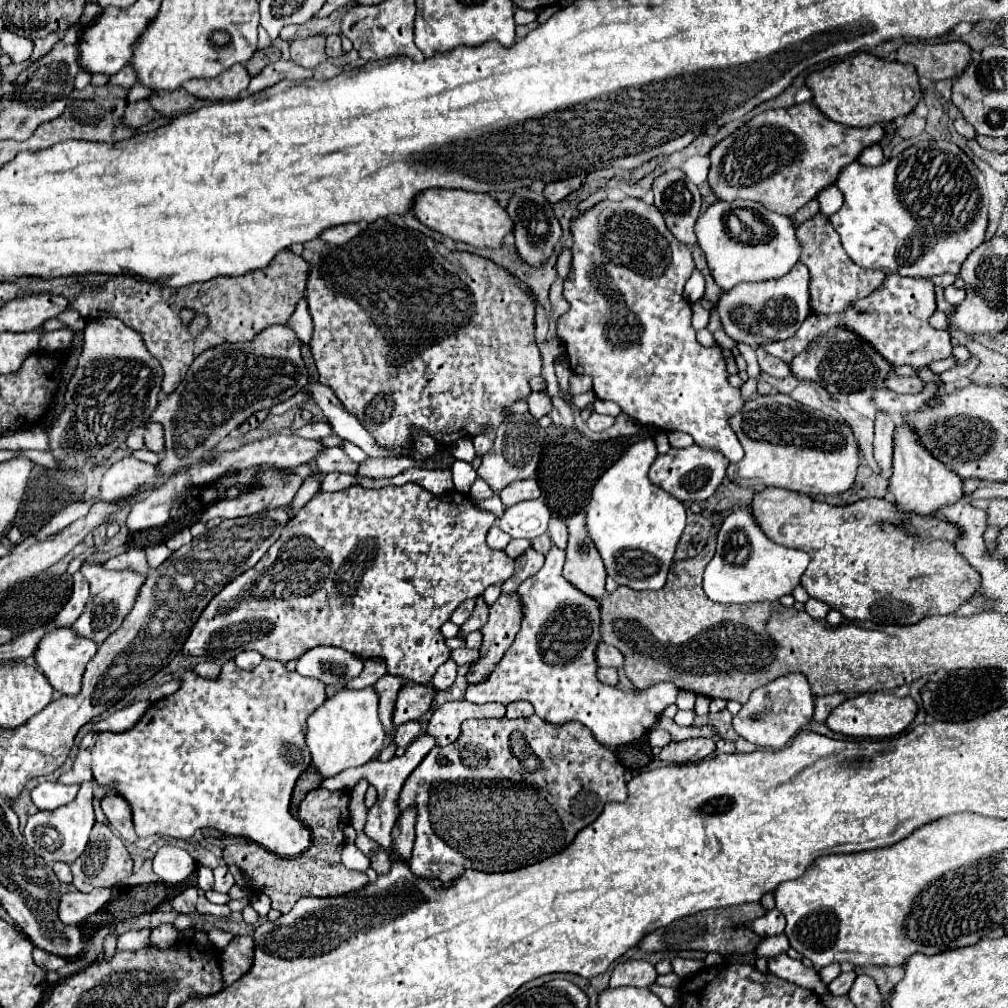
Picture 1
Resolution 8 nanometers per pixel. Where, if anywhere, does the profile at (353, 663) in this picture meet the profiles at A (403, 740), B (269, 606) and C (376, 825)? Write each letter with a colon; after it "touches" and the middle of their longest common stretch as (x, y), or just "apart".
A: apart
B: touches (334, 646)
C: apart

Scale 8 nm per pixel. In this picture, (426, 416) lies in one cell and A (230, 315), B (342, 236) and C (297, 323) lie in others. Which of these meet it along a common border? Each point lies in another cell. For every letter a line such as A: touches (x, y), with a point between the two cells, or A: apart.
A: touches (306, 281)
B: touches (345, 242)
C: touches (311, 319)

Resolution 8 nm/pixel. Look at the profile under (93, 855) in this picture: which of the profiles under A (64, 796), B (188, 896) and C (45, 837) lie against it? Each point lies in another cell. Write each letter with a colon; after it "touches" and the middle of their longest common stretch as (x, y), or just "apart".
A: apart
B: apart
C: touches (86, 845)

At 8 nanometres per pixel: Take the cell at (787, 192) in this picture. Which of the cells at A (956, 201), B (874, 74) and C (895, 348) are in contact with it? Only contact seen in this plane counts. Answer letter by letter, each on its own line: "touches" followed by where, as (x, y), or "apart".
A: touches (842, 170)
B: touches (839, 122)
C: apart

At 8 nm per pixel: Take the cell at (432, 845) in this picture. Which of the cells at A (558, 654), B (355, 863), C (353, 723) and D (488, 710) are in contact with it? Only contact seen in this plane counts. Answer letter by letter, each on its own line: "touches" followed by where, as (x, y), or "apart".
A: touches (578, 722)
B: apart
C: apart
D: touches (463, 722)

